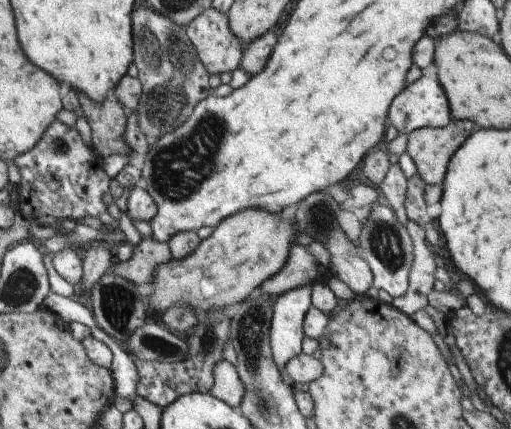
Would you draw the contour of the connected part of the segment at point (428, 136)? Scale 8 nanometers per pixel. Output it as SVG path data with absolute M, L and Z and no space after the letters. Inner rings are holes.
M455 121L440 128L421 128L407 135L406 154L415 164L424 184L442 183L447 163L463 139L477 127L469 121Z

